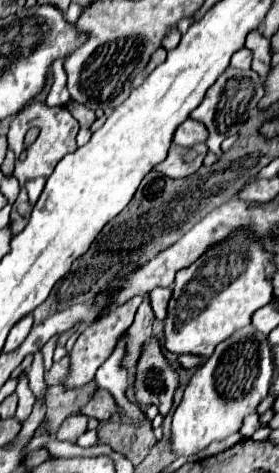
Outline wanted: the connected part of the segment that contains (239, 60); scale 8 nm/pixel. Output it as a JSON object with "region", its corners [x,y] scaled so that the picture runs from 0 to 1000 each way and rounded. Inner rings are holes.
{"region":[[[871,99],[857,104],[835,121],[828,121],[828,142],[849,142],[849,146],[892,146],[900,142],[900,112]]]}

